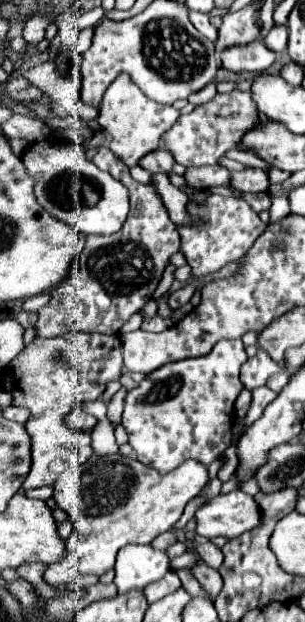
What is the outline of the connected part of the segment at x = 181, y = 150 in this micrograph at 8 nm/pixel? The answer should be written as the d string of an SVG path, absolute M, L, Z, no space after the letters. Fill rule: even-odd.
M251 91L217 93L211 101L197 105L189 115L181 115L177 125L163 137L165 147L173 153L175 161L185 167L219 165L229 149L243 149L241 139L247 131L261 129L261 115L251 97Z

